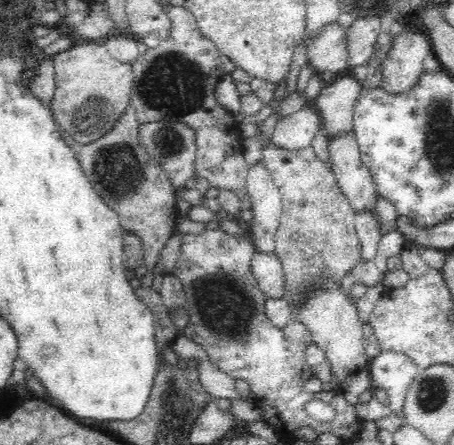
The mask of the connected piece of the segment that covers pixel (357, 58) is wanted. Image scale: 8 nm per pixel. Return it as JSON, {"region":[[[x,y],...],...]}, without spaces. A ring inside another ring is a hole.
{"region":[[[382,17],[358,19],[350,31],[350,67],[366,67],[378,51],[378,35],[384,31]]]}

